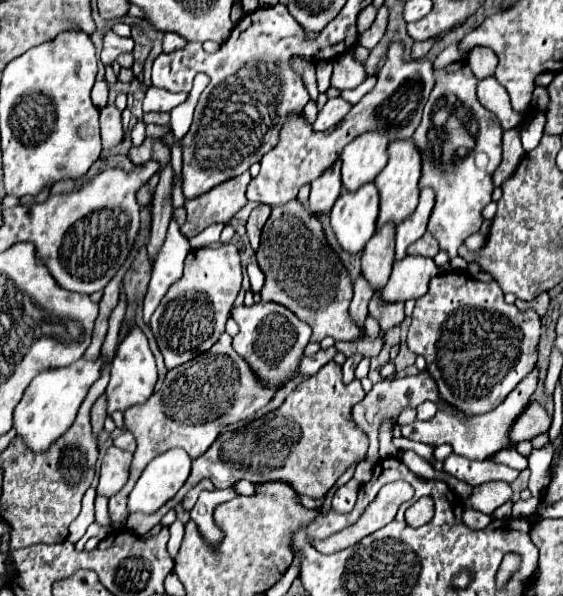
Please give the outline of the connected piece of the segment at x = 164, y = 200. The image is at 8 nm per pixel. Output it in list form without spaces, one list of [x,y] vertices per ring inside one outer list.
[[[168,165],[164,171],[160,171],[160,183],[156,187],[154,201],[152,201],[152,205],[154,205],[154,209],[152,209],[152,233],[150,233],[150,241],[146,245],[150,265],[156,261],[158,253],[162,249],[162,243],[164,243],[164,237],[166,237],[166,229],[168,229],[170,219],[172,219],[170,185],[172,185],[172,169]]]

